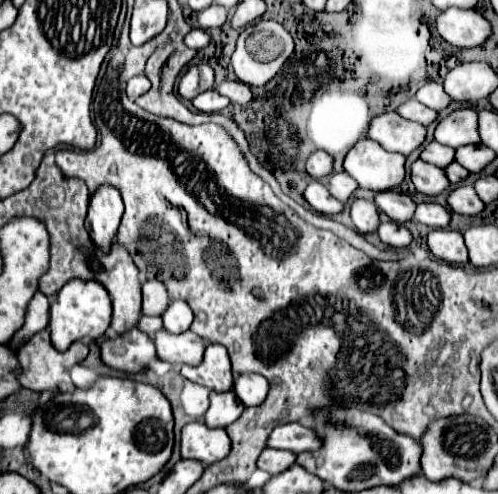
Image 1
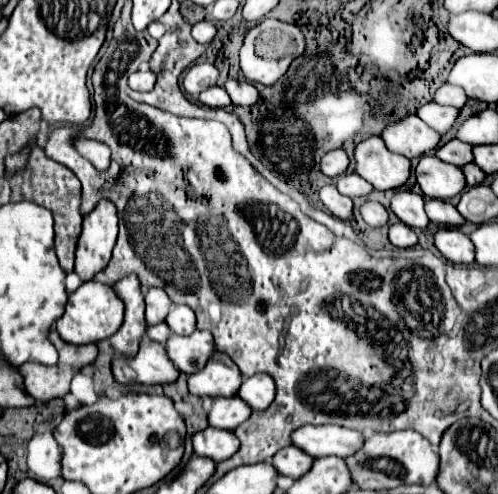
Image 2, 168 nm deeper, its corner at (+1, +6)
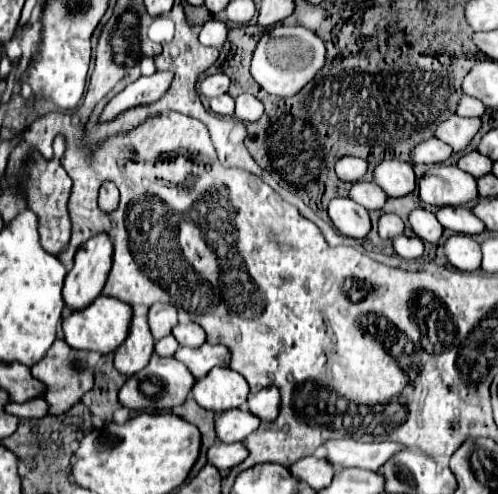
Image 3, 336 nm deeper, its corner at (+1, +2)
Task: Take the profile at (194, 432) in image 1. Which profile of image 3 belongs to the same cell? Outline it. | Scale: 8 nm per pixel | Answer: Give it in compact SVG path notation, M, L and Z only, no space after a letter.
M217 442L209 448L207 458L209 462L217 468L217 470L231 470L233 466L241 464L245 458L249 456L249 450L243 442L235 442L235 444L223 444Z

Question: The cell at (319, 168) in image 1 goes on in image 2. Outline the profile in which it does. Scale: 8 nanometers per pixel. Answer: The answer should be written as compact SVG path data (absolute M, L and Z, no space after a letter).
M331 150L331 152L323 154L319 166L321 166L321 172L323 172L325 176L335 178L335 176L339 176L341 172L347 170L347 166L349 166L349 156L347 156L343 150Z

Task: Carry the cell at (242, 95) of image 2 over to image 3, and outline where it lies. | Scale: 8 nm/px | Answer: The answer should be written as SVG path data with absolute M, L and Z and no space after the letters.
M239 94L235 98L237 106L235 106L235 118L239 122L255 122L261 118L263 114L263 104L253 96L253 94Z

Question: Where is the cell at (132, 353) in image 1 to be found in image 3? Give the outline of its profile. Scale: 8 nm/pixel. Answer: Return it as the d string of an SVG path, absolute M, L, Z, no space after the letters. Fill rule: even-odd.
M153 354L149 366L143 368L139 374L131 376L123 384L123 388L119 392L119 402L133 412L157 414L157 412L165 412L165 410L173 410L175 406L181 406L187 400L193 386L195 386L195 378L191 376L191 372L185 364L181 364L175 358L161 358L161 356ZM149 378L161 378L161 380L149 380Z

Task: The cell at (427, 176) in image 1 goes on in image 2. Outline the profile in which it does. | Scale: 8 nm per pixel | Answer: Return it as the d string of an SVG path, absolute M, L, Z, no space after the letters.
M421 156L415 168L415 176L419 188L429 198L449 200L465 188L465 180L459 172L459 166L441 162L437 156Z

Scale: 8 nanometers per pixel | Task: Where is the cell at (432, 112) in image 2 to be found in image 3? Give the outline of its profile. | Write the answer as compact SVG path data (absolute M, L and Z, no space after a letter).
M451 116L443 124L439 124L437 138L443 140L445 144L449 144L455 152L461 152L471 144L471 140L479 132L479 128L481 128L481 118L463 120L461 116Z

